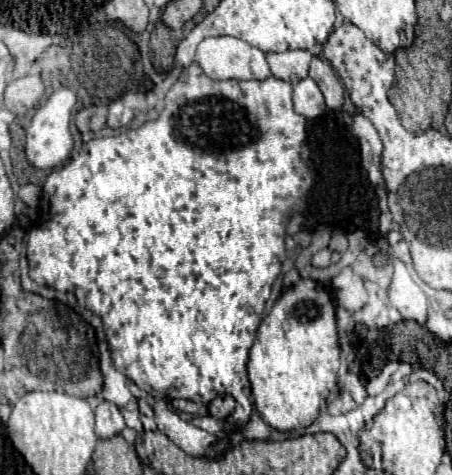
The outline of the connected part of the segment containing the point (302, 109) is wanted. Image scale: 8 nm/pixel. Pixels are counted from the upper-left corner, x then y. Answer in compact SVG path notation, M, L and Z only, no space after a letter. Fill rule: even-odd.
M303 78L301 82L297 82L293 90L295 90L293 92L295 112L305 116L307 120L313 120L327 110L325 98L323 98L319 86L311 78Z

